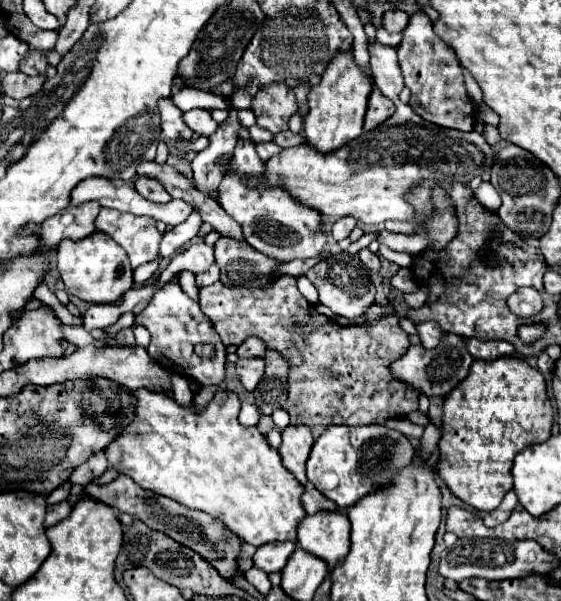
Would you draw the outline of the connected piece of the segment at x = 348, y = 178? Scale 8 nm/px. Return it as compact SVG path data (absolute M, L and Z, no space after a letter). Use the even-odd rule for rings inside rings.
M369 43L369 53L373 81L381 93L397 105L397 111L377 129L365 131L361 137L329 155L323 155L305 143L283 149L269 159L265 175L271 185L281 183L301 205L317 209L327 217L353 215L365 225L379 225L389 219L411 221L415 219L415 207L405 201L411 187L425 179L467 185L475 175L483 175L493 167L495 153L481 133L437 127L411 111L411 105L399 101L403 75L395 47ZM369 155L375 155L375 159L369 159Z

